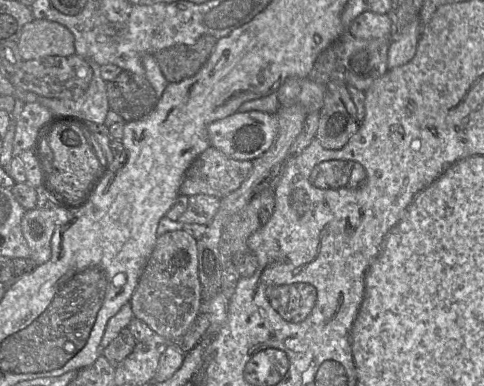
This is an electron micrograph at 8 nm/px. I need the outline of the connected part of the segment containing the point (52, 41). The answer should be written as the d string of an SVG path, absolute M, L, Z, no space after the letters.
M33 19L25 24L17 40L22 60L46 56L69 56L75 53L72 32L54 21Z

